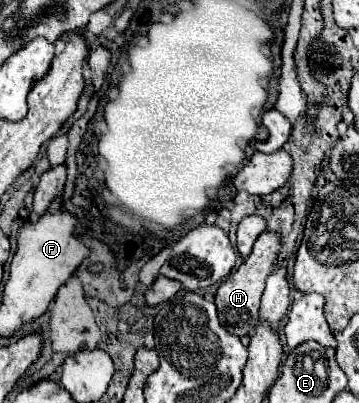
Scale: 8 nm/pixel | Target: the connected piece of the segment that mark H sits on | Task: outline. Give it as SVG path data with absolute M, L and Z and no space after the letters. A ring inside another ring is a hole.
M264 231L260 233L260 237L254 243L252 253L244 259L244 263L232 273L228 275L222 285L216 291L216 307L218 307L218 317L220 323L234 335L242 337L242 335L252 335L256 325L260 323L258 317L258 309L260 309L260 297L264 293L264 285L268 279L268 273L272 273L272 265L276 265L278 253L282 247L282 237L276 231Z

